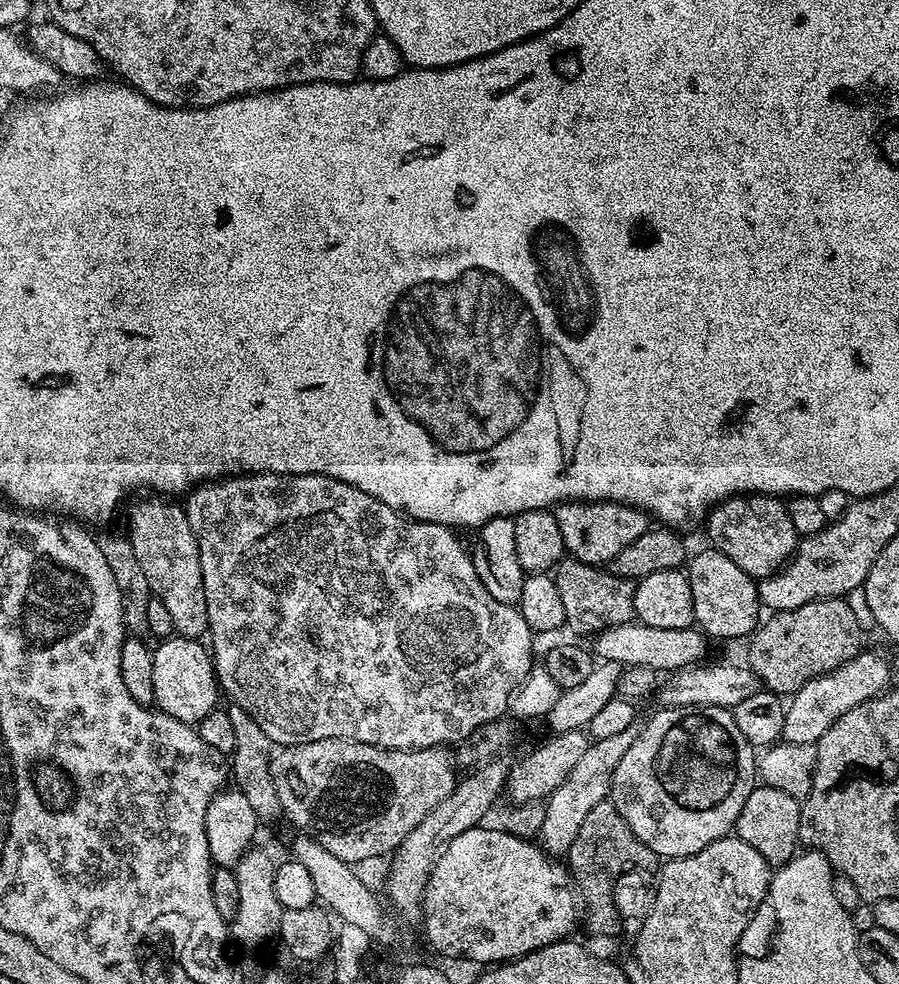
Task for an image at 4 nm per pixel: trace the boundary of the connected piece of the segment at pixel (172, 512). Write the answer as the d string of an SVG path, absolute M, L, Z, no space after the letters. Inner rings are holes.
M160 496L149 497L136 501L128 514L128 537L134 546L134 556L145 571L153 595L168 610L173 631L188 639L199 639L207 633L209 616L197 538L181 503L174 504Z

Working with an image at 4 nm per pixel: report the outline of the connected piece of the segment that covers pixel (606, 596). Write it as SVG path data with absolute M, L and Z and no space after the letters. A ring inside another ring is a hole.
M565 558L556 565L554 579L558 586L558 595L562 597L567 631L592 638L597 632L605 632L614 626L633 623L636 614L634 606L636 584L633 581L610 576L603 567L583 564L571 558Z

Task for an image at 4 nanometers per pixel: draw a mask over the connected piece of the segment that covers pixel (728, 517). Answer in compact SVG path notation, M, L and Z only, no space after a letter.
M731 496L708 513L707 524L707 543L726 554L734 566L746 570L757 582L778 572L796 552L798 537L794 522L790 522L787 503L775 496Z

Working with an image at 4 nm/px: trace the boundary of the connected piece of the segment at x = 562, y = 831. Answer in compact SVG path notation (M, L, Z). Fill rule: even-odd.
M631 727L622 730L622 734L614 734L614 738L602 738L589 743L586 754L582 754L578 766L570 770L570 778L566 778L566 782L562 782L562 786L558 786L558 790L554 790L544 804L546 818L542 821L538 840L545 853L567 854L570 846L574 846L574 838L578 838L578 830L582 830L582 822L586 822L586 814L590 814L590 810L598 806L598 802L609 799L614 770L622 754L630 750L636 734L637 729Z

